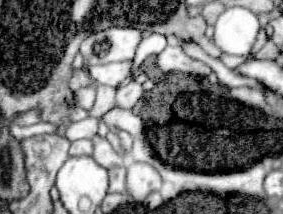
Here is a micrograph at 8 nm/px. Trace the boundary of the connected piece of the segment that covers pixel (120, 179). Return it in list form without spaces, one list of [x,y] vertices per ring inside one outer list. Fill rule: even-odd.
[[[94,135],[92,143],[94,143],[94,153],[92,153],[94,161],[98,165],[102,165],[110,173],[110,187],[108,187],[108,191],[110,193],[122,193],[124,187],[126,187],[126,167],[124,167],[122,155],[112,149],[112,145],[108,143],[106,137]]]

